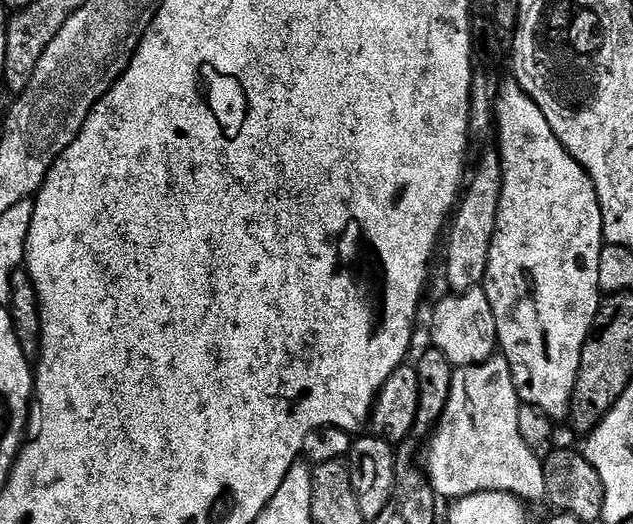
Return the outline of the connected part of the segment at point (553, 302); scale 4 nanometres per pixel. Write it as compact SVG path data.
M508 80L503 87L498 87L495 99L494 129L499 130L499 159L503 165L503 187L501 188L501 200L497 208L497 228L493 232L493 244L489 248L489 268L485 272L481 289L487 293L489 308L493 308L493 316L497 320L497 346L502 358L509 364L515 391L520 403L541 408L553 420L566 419L571 413L571 393L577 384L577 372L581 368L581 352L588 336L591 335L591 327L595 324L595 318L599 315L599 303L601 291L599 289L599 265L601 264L601 252L604 248L603 221L601 220L601 204L597 200L597 192L593 180L584 174L581 164L569 151L557 140L553 128L549 128L549 120L545 120L545 112L537 108L537 104L521 88L521 84L514 80Z

